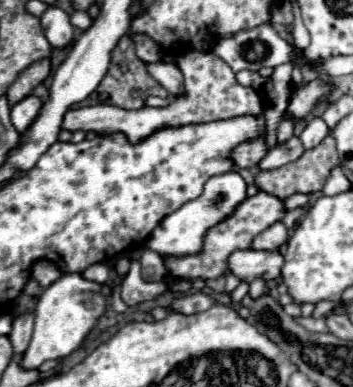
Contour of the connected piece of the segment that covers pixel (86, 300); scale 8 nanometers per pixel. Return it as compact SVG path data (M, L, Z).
M62 274L54 284L50 284L36 302L36 322L32 340L22 354L20 368L38 370L46 360L60 360L70 356L80 348L86 334L94 328L96 320L104 312L102 288L96 282L84 280L80 274Z

